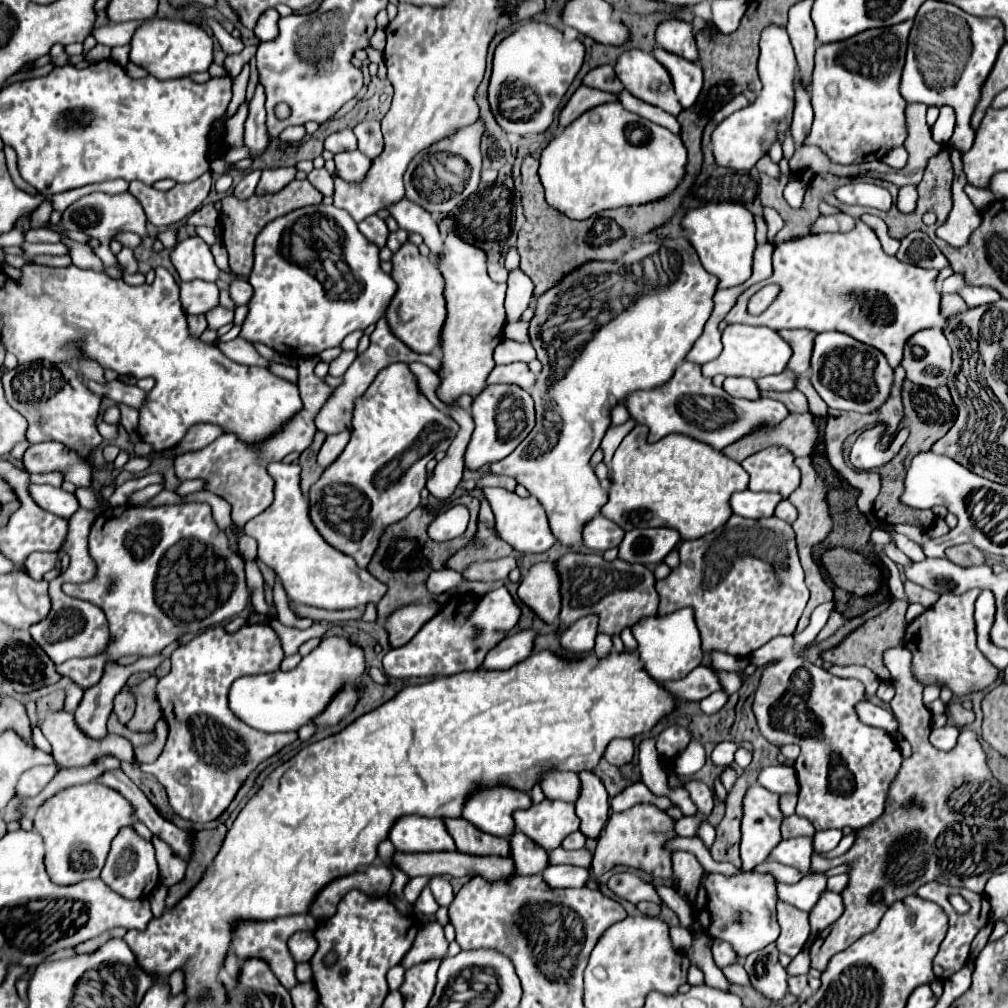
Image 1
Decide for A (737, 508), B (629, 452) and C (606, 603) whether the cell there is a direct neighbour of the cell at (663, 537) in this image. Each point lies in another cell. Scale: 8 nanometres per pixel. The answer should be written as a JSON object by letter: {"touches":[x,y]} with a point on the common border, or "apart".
{"A":"apart","B":{"touches":[655,527]},"C":{"touches":[631,563]}}

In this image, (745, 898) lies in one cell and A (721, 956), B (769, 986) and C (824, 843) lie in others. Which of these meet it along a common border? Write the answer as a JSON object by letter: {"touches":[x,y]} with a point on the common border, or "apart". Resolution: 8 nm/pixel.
{"A":{"touches":[730,947]},"B":{"touches":[758,950]},"C":"apart"}

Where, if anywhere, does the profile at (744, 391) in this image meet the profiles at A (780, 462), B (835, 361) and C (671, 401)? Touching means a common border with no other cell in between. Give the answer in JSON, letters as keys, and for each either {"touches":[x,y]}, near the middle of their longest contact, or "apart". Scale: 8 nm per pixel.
{"A":"apart","B":"apart","C":{"touches":[737,397]}}

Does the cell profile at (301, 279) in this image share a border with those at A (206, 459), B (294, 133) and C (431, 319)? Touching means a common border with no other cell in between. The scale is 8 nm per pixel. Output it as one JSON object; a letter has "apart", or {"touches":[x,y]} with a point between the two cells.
{"A":{"touches":[308,355]},"B":"apart","C":{"touches":[394,294]}}

